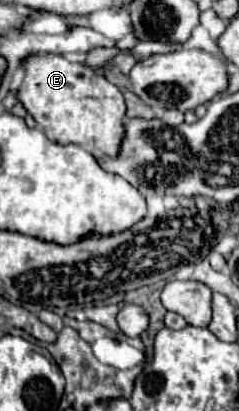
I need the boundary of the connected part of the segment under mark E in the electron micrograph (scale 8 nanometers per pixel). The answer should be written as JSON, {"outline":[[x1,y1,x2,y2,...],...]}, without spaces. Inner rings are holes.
{"outline":[[31,54,23,58,23,70,25,80,17,90,17,98,53,142,97,148,109,156,117,154,123,138,125,102,115,84,85,64,69,62,59,54]]}

